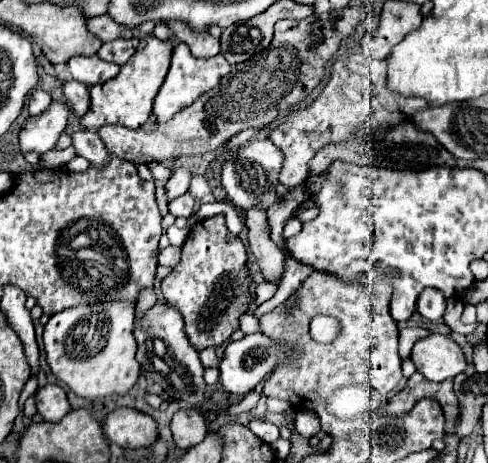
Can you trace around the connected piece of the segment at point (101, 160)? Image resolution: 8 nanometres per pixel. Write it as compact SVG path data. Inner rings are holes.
M80 130L72 134L74 140L74 148L80 156L84 156L86 160L90 160L94 166L104 168L110 162L110 152L106 150L106 146L102 144L100 136L94 130Z

